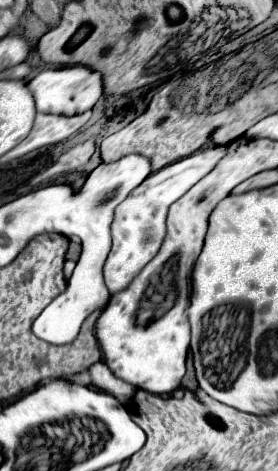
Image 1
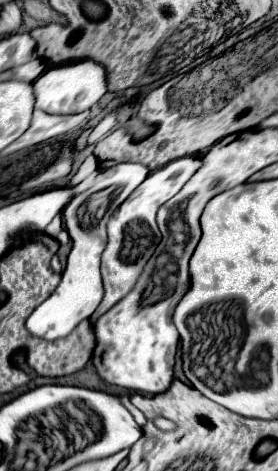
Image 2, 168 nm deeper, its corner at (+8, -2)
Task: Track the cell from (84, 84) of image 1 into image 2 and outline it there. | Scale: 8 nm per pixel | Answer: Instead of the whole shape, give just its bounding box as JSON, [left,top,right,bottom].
[34,60,106,114]

